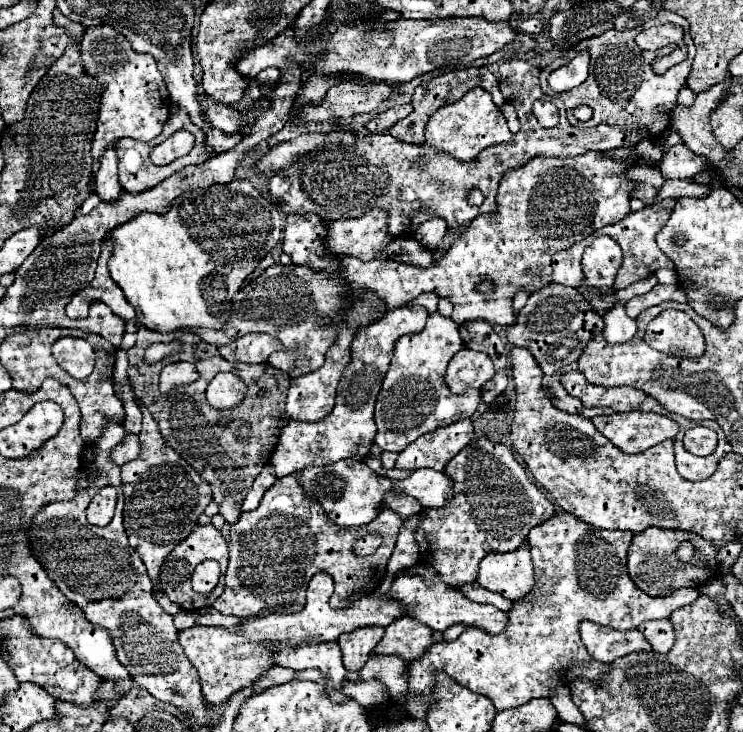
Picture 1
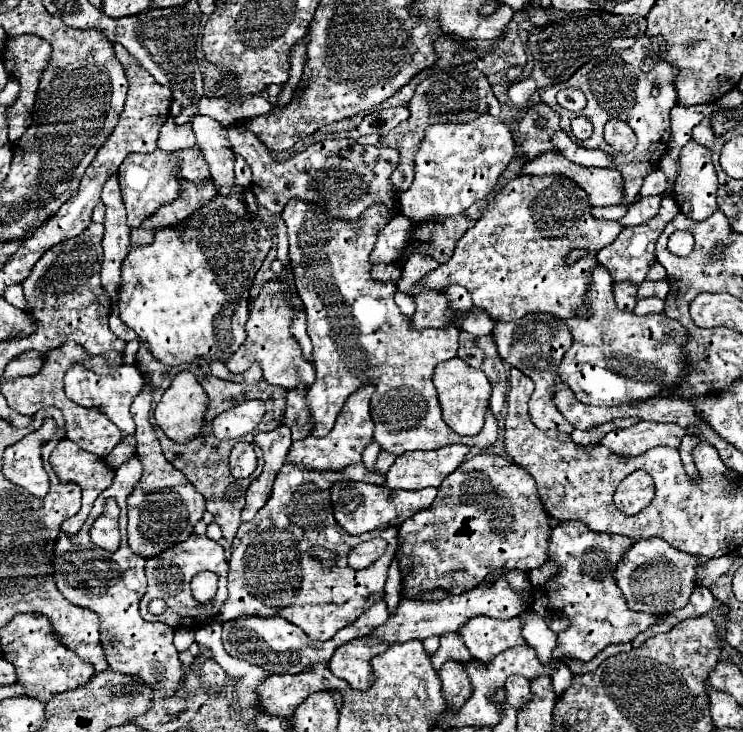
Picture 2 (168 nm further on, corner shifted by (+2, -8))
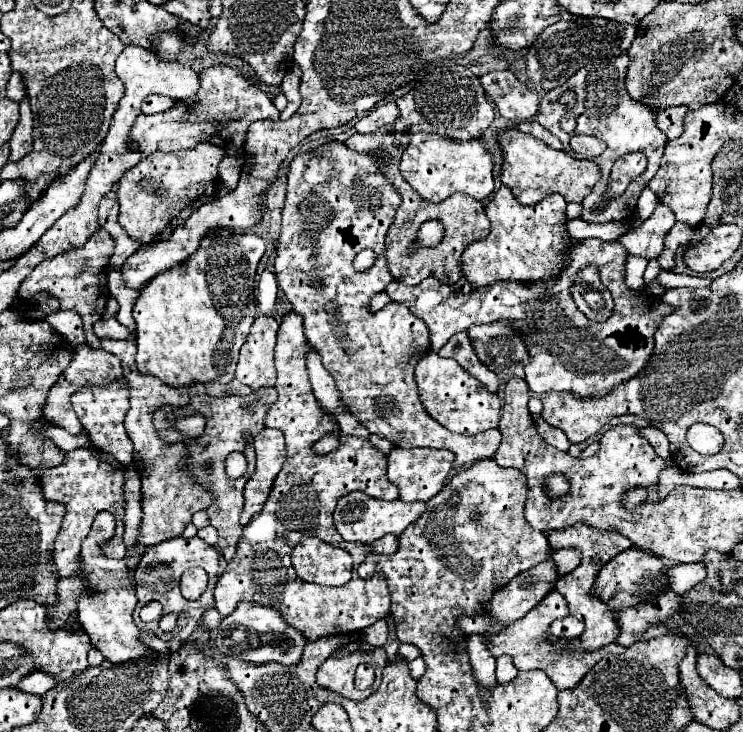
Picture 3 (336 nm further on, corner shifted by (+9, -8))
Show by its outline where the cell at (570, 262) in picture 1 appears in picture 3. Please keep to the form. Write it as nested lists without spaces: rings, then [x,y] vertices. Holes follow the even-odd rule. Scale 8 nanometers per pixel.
[[[658,203],[652,217],[646,219],[640,229],[622,235],[618,241],[628,249],[630,255],[658,257],[664,249],[664,237],[674,227],[674,223],[676,219],[670,207],[666,207],[664,203]]]

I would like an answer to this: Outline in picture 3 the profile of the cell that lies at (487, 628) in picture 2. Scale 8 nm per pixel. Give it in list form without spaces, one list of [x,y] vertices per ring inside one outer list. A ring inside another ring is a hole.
[[[552,591],[548,595],[548,599],[542,599],[542,603],[538,603],[538,607],[534,607],[534,611],[528,611],[526,617],[518,619],[516,623],[506,625],[492,641],[490,641],[490,653],[494,657],[508,653],[514,659],[514,665],[518,671],[530,671],[530,669],[540,669],[544,671],[550,681],[558,687],[558,691],[562,689],[574,689],[582,677],[608,653],[624,653],[626,647],[618,645],[618,643],[610,643],[606,647],[600,647],[598,651],[586,651],[582,647],[582,641],[578,637],[574,639],[566,639],[566,637],[554,637],[548,629],[550,623],[554,619],[562,619],[568,617],[568,603],[566,599],[558,593]]]

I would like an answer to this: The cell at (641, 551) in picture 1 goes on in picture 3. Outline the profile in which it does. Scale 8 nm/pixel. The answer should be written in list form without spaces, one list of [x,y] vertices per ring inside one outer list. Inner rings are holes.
[[[632,547],[630,551],[618,553],[614,559],[610,559],[600,569],[600,573],[594,581],[594,595],[600,601],[604,601],[612,611],[618,611],[622,607],[634,607],[638,603],[644,603],[644,601],[658,597],[660,593],[666,591],[664,587],[668,583],[670,583],[670,579],[666,577],[666,567],[664,567],[662,559]]]

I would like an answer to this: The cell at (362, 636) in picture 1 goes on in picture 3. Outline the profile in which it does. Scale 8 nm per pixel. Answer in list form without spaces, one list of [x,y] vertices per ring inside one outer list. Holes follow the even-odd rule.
[[[362,639],[348,643],[322,663],[316,681],[320,687],[330,689],[346,699],[364,701],[374,691],[372,687],[366,691],[358,691],[354,687],[354,673],[360,663],[372,665],[376,675],[380,675],[386,665],[386,651],[382,647],[372,647]]]

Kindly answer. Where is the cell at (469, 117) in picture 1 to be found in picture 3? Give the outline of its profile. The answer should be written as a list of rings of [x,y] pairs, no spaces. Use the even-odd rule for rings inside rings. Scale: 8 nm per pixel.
[[[414,135],[402,155],[400,171],[408,185],[430,203],[442,203],[460,191],[474,197],[476,201],[482,201],[494,191],[492,155],[486,151],[480,139],[454,143],[452,139],[438,139],[436,135]]]

